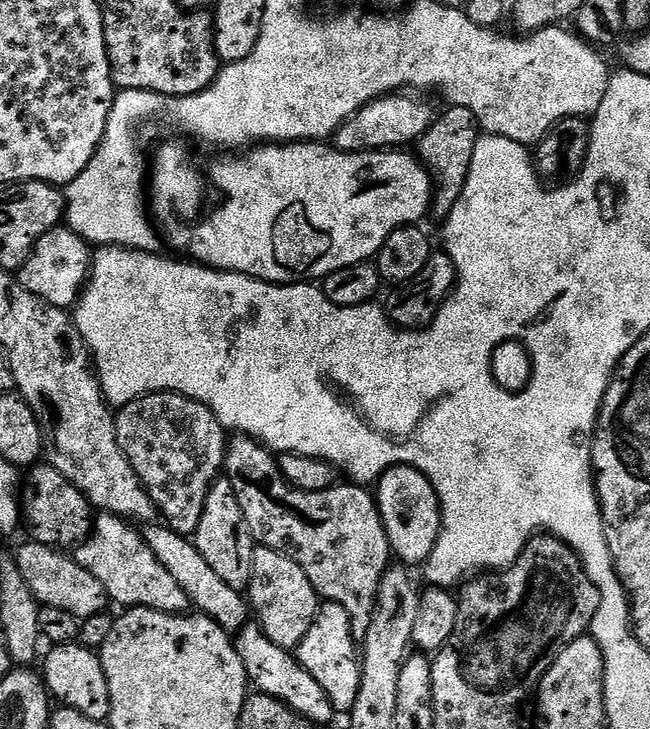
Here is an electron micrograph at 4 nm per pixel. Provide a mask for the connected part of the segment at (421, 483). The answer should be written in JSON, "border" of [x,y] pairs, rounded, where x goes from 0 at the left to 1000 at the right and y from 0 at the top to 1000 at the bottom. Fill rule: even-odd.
{"border":[[[622,636],[598,642],[585,654],[575,669],[578,691],[585,695],[585,709],[603,750],[603,761],[623,776],[651,775],[662,765],[680,727],[677,684],[671,669],[640,642]]]}

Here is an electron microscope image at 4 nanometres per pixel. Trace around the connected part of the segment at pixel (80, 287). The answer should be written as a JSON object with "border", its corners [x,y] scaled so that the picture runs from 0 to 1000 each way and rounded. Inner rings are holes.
{"border":[[[94,310],[65,321],[46,354],[31,366],[28,383],[35,395],[46,398],[46,403],[65,409],[77,420],[105,425],[122,413],[123,402],[129,399],[142,353],[135,331],[114,321],[114,316]]]}

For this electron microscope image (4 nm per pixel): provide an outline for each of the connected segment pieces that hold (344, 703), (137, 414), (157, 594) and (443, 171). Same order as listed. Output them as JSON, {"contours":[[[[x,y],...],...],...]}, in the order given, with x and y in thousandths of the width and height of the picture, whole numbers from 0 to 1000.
{"contours":[[[[500,827],[488,840],[465,885],[465,909],[471,925],[495,941],[502,957],[518,978],[540,978],[545,963],[551,963],[551,947],[557,941],[557,905],[551,898],[551,883],[542,871],[542,846],[523,829]]],[[[234,538],[228,543],[217,543],[203,549],[198,554],[189,556],[177,567],[178,573],[178,599],[182,601],[182,612],[188,617],[188,623],[194,623],[194,628],[200,634],[200,639],[206,639],[206,645],[212,650],[212,656],[222,664],[222,669],[228,674],[228,682],[240,690],[240,701],[249,709],[251,717],[257,723],[268,726],[269,730],[278,730],[280,734],[294,737],[305,727],[305,719],[311,716],[311,702],[317,694],[317,686],[326,671],[326,665],[340,657],[342,649],[348,642],[351,630],[351,605],[348,590],[338,583],[338,576],[317,558],[311,551],[295,549],[289,543],[278,543],[275,538]]],[[[154,702],[146,709],[142,730],[135,734],[135,739],[115,753],[114,765],[128,779],[138,782],[138,787],[145,787],[145,793],[151,793],[151,798],[157,798],[157,804],[166,811],[168,824],[174,830],[191,829],[185,831],[192,835],[235,834],[245,840],[288,841],[292,834],[292,824],[286,809],[280,809],[280,804],[274,804],[274,798],[268,798],[262,782],[255,782],[255,776],[249,776],[249,771],[243,771],[237,754],[231,754],[231,749],[223,743],[220,734],[214,728],[208,730],[203,724],[208,723],[189,708]]],[[[695,145],[688,151],[691,154],[685,159],[678,158],[660,181],[643,193],[643,218],[665,239],[668,291],[672,291],[677,299],[689,298],[698,288],[717,255],[723,222],[729,217],[729,200],[742,185],[742,177],[732,169],[732,159],[723,151],[706,145]]]]}

